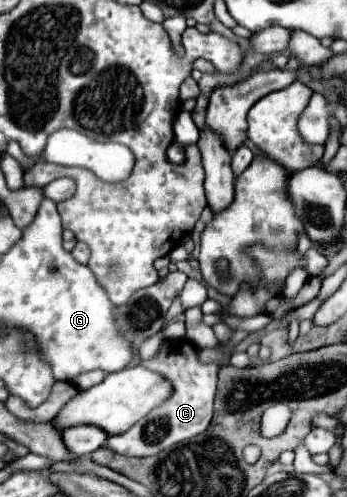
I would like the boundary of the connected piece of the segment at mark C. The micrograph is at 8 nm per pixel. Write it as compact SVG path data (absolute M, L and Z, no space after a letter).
M186 339L164 341L160 351L152 359L142 361L140 365L166 377L166 381L170 381L172 389L176 389L176 391L162 405L152 409L142 421L132 425L126 433L108 437L106 445L120 455L148 457L148 455L158 455L160 451L164 451L180 441L186 441L194 435L204 433L212 419L212 405L214 405L220 367L216 363L202 363L200 349Z

